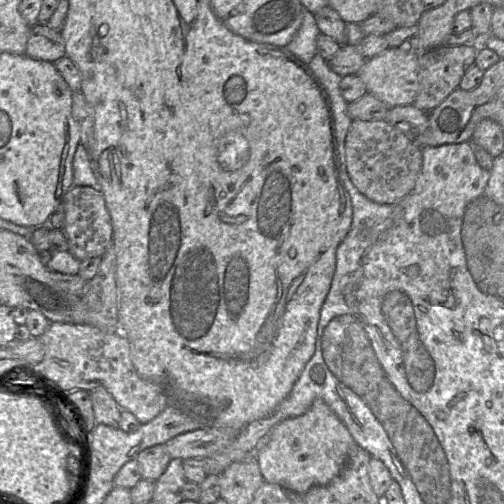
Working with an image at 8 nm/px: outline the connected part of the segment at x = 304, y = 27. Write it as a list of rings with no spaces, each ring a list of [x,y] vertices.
[[[303,6],[302,23],[286,49],[308,65],[317,54],[316,41],[319,34],[314,14]]]

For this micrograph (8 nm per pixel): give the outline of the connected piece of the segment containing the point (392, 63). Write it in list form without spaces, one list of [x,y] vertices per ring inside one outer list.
[[[388,48],[367,60],[357,75],[364,83],[367,94],[371,94],[389,108],[412,104],[419,90],[418,56],[420,53],[405,51],[403,48]]]

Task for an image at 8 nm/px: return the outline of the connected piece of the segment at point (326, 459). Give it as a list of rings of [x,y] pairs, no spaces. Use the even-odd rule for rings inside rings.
[[[315,399],[311,407],[297,417],[287,418],[271,431],[267,443],[256,456],[264,482],[277,484],[296,493],[306,493],[314,486],[330,483],[345,467],[356,448],[359,448],[347,427],[322,399]]]

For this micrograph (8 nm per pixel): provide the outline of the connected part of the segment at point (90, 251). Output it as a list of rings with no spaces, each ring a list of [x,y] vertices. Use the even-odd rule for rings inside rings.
[[[73,186],[64,196],[63,204],[65,208],[65,223],[62,230],[69,243],[68,251],[79,261],[92,257],[102,257],[113,242],[113,226],[101,190],[88,186]]]

